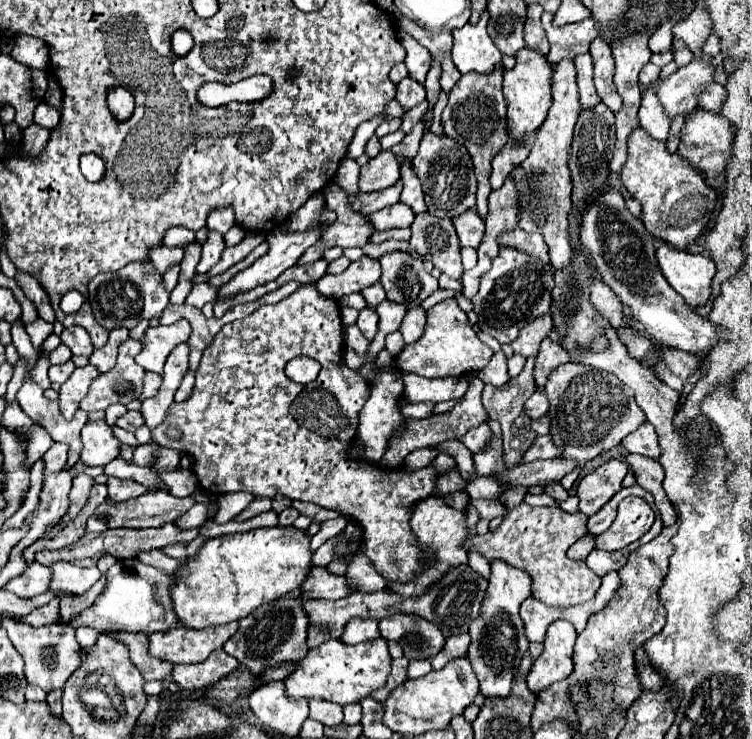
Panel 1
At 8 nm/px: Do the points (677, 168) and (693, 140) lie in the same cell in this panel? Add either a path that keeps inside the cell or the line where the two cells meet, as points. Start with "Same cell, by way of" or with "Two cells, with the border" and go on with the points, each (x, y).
Two cells, with the border (676, 153), (678, 156), (686, 159), (686, 162), (691, 164), (692, 168), (699, 170), (702, 175)

